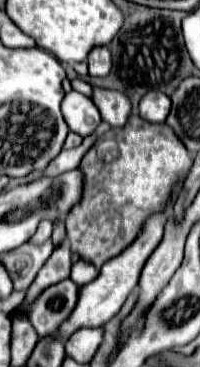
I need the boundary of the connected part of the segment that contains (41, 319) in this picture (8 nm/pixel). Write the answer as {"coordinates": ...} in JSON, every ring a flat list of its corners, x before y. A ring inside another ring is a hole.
{"coordinates":[[67,278,59,284,49,286,31,306,27,306,27,316,39,336,55,332,57,326,65,322,77,304,77,290,79,286]]}

